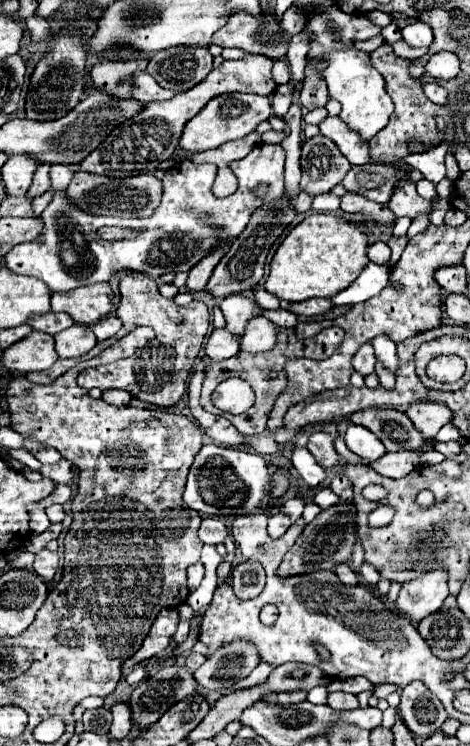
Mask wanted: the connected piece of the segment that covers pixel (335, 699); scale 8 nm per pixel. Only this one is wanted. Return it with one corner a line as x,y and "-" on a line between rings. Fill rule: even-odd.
336,691
336,693
330,693
328,695
328,705
334,707
336,711
350,711
350,709
356,709
358,707
358,699
352,693

